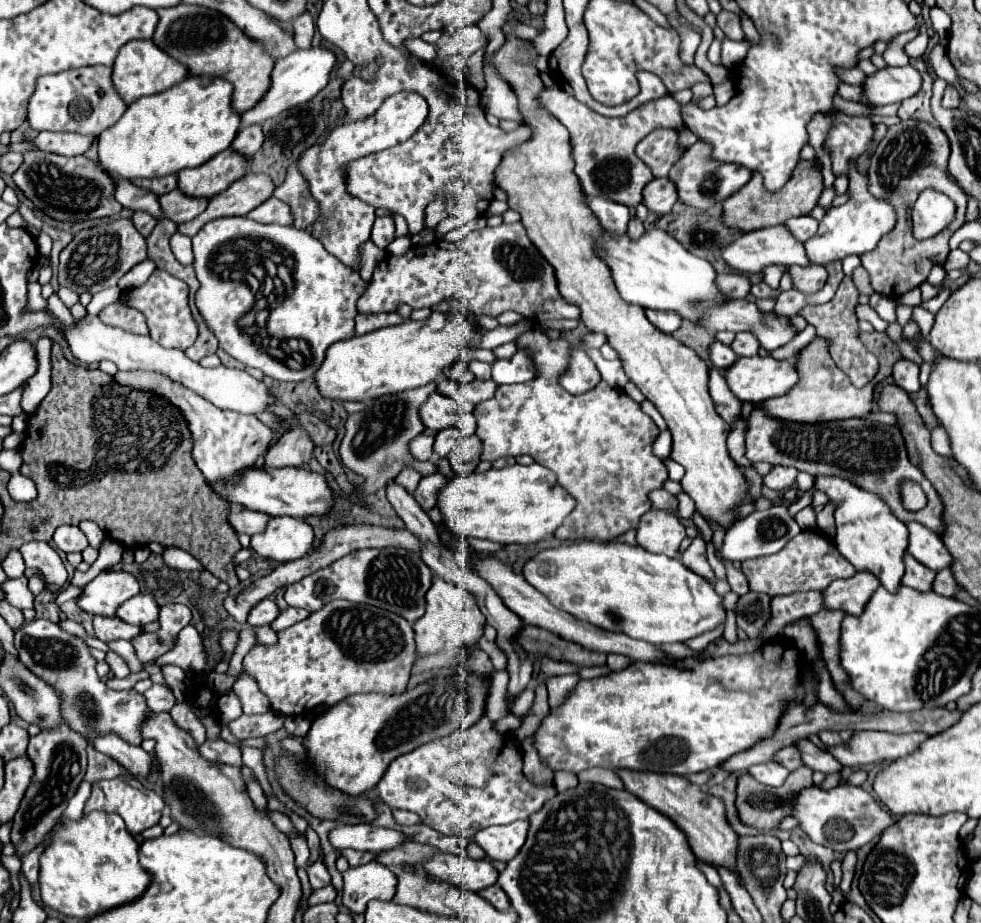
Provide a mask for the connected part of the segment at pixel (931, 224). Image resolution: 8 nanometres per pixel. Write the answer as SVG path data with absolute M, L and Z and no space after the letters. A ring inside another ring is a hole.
M925 189L913 207L913 235L917 239L927 239L947 227L953 215L955 203L947 195L935 189Z

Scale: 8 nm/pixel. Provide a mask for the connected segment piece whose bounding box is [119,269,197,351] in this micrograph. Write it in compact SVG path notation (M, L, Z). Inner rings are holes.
M155 269L153 275L143 285L123 291L119 295L119 299L125 301L127 307L133 307L145 315L149 335L163 347L173 347L173 349L185 351L187 347L193 345L195 335L197 335L197 325L195 325L189 305L187 305L187 285L183 281L179 281L177 277L169 275L163 269Z

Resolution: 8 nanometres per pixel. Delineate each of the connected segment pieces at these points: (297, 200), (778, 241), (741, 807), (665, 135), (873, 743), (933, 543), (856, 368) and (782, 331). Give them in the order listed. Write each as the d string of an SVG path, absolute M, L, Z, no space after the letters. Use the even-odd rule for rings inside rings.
M295 163L287 169L287 177L285 177L283 185L279 185L273 191L273 195L291 207L293 227L297 227L297 229L305 229L319 215L317 203L309 193L309 185L305 183L303 175L297 171Z
M777 225L777 227L767 227L767 229L757 229L757 231L749 231L739 235L723 253L721 259L725 261L727 267L739 271L739 273L759 273L765 265L773 265L773 263L783 263L787 267L791 265L801 265L807 267L809 259L805 257L805 247L795 241L791 237L791 233L787 231L785 225Z
M801 767L797 771L791 771L787 781L781 785L781 787L769 787L769 785L763 785L759 781L755 781L749 773L743 773L739 775L737 779L737 799L735 799L735 807L737 807L737 815L739 815L739 821L749 825L749 827L755 827L755 829L763 829L763 831L769 831L769 829L775 829L777 823L789 815L791 807L793 807L793 799L795 795L813 785L811 781L811 775L813 771L809 767Z
M655 129L637 143L637 157L649 165L653 177L667 177L673 163L681 157L677 147L677 131Z
M857 731L843 745L825 747L843 767L863 767L877 761L895 761L913 753L919 743L927 739L925 733L893 735L885 731Z
M907 523L909 529L909 553L925 567L929 567L931 571L941 571L951 567L953 557L947 551L947 547L943 545L941 537L937 537L933 531L925 529L919 523Z
M845 277L835 293L835 297L825 303L825 305L807 305L799 311L801 317L805 317L807 325L813 325L817 331L817 337L823 337L829 345L829 355L833 357L833 361L837 363L837 367L849 375L851 383L861 389L865 387L869 381L873 381L873 377L877 375L877 357L873 357L873 353L869 353L865 349L865 345L859 341L859 319L855 315L855 307L859 305L859 291L853 285L851 277ZM859 353L863 353L859 357Z
M729 299L725 305L717 305L717 309L709 309L705 313L705 321L701 321L707 331L751 331L757 335L760 346L773 351L785 343L789 343L795 335L793 327L787 319L777 317L775 313L763 315L755 303L747 303L747 299Z

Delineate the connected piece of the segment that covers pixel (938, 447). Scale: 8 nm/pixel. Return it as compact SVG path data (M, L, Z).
M935 427L933 431L931 431L931 443L933 443L933 449L939 453L939 455L945 455L945 457L953 457L951 453L949 453L949 437L945 437L945 431L943 431L943 427Z

